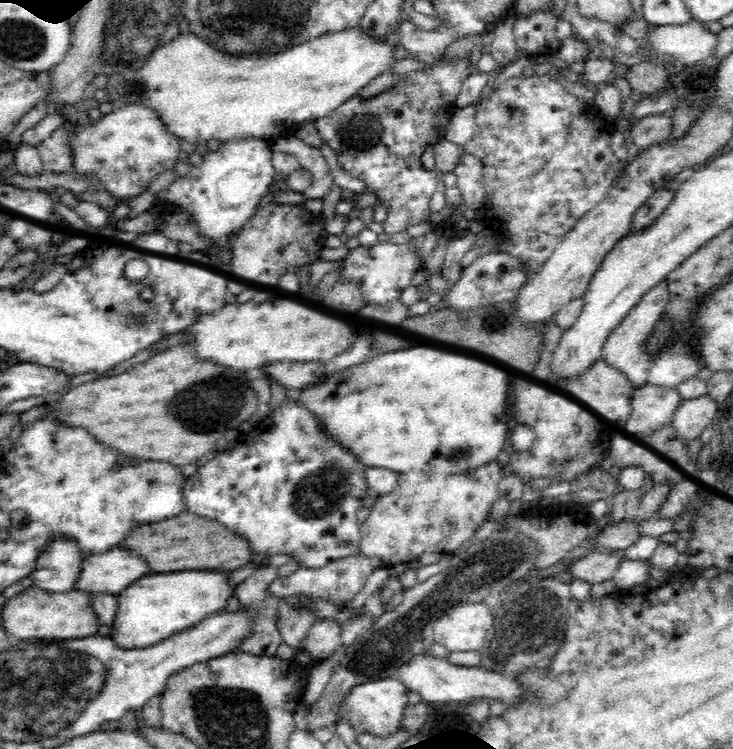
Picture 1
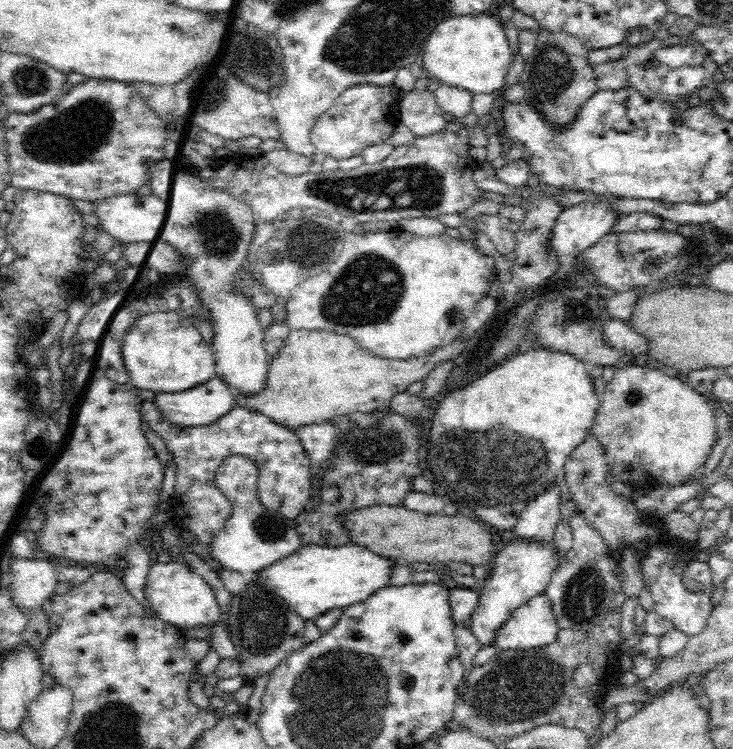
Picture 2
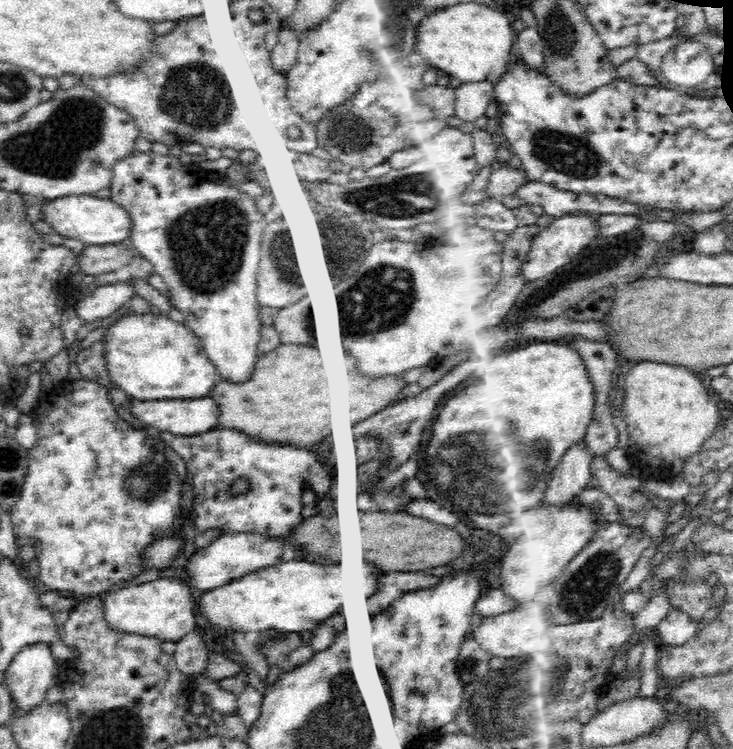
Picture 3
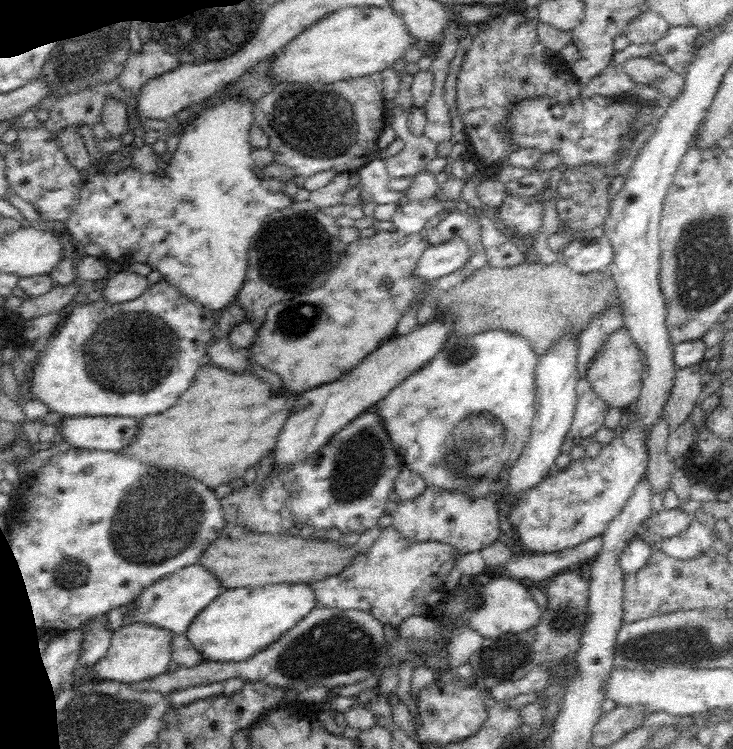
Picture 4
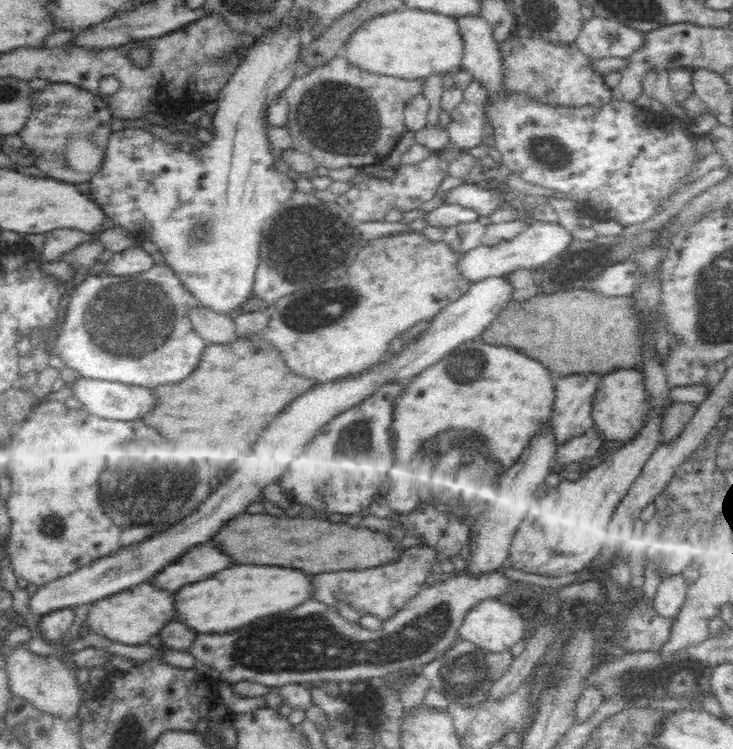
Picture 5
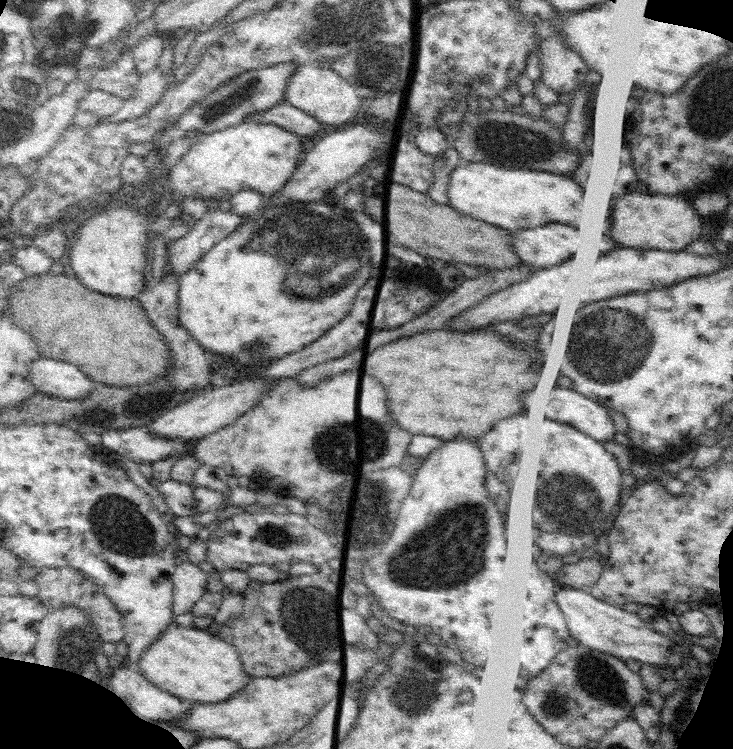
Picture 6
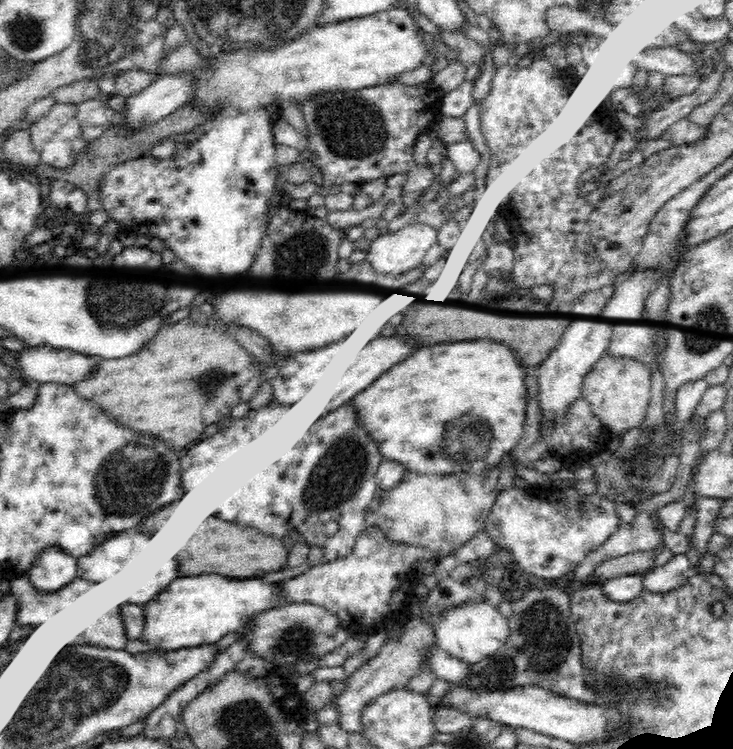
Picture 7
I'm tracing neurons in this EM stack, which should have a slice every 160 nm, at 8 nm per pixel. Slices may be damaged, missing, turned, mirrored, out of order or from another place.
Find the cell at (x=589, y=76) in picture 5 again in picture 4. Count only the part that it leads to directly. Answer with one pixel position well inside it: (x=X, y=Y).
(x=505, y=64)

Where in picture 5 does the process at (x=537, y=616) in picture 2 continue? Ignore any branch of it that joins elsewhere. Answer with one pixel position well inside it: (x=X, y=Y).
(x=494, y=628)

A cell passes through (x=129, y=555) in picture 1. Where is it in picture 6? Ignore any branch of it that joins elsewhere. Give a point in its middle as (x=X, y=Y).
(x=554, y=242)

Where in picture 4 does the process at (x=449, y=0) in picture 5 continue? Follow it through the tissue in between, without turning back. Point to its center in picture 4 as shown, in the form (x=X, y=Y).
(x=167, y=95)

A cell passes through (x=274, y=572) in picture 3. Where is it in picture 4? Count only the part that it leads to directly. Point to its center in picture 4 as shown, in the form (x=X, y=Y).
(x=239, y=622)

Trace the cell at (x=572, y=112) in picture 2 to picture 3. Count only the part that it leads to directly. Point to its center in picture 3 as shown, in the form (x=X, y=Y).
(x=577, y=62)

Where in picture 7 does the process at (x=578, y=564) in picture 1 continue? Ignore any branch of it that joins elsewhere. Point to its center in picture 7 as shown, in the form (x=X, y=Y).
(x=637, y=564)

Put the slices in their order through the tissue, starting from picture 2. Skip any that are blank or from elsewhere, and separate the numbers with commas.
2, 3, 6, 5, 4, 7, 1

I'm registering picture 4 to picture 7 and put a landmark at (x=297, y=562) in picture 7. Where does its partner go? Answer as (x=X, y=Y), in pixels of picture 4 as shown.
(x=315, y=571)

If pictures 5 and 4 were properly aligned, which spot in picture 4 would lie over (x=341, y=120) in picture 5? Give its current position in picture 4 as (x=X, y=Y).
(x=312, y=126)

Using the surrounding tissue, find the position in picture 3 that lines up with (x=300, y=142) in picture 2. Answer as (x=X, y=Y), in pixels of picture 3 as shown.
(x=321, y=150)

